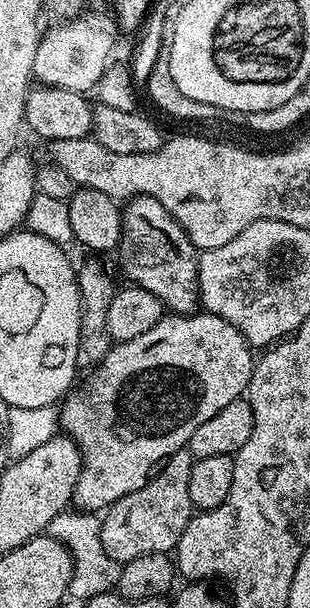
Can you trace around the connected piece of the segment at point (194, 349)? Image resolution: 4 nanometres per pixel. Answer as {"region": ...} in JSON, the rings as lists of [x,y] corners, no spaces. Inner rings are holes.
{"region":[[[167,313],[164,314],[161,321],[157,321],[157,325],[153,325],[153,329],[141,333],[141,337],[133,337],[124,343],[115,343],[105,359],[98,363],[94,371],[84,378],[87,380],[84,381],[83,387],[76,386],[62,400],[61,406],[58,408],[62,430],[75,442],[77,449],[83,454],[83,468],[75,486],[74,506],[84,513],[99,513],[121,497],[133,493],[133,489],[141,489],[141,485],[147,483],[156,468],[166,461],[174,451],[182,451],[186,448],[189,437],[193,437],[193,429],[197,429],[197,425],[209,421],[209,417],[213,417],[213,413],[218,413],[222,407],[229,405],[229,401],[240,398],[246,392],[251,380],[253,366],[253,355],[251,359],[251,354],[253,354],[251,344],[236,327],[229,325],[229,321],[225,321],[221,317],[206,313],[192,313],[189,315]]]}

